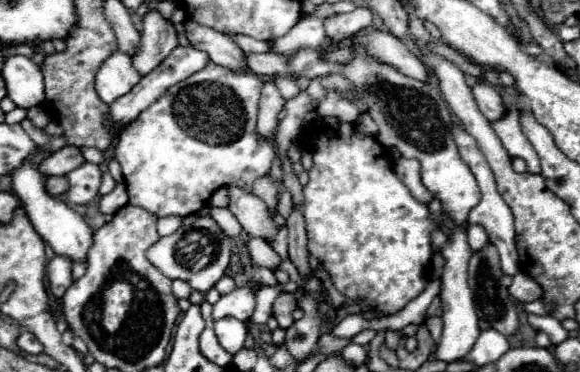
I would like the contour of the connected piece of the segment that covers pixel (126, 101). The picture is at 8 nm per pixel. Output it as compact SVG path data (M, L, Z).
M177 46L177 48L161 62L161 66L157 66L157 70L151 70L147 76L141 78L141 82L139 82L129 94L121 96L119 100L115 100L115 102L111 104L107 120L109 120L109 122L115 122L115 124L129 124L129 122L133 122L145 108L149 108L159 96L163 96L169 86L173 86L173 84L177 84L177 82L189 78L191 74L195 74L195 72L201 70L201 68L205 68L207 64L209 64L209 54L205 54L203 50L197 50L197 48L193 48L193 46L187 46L187 48Z

